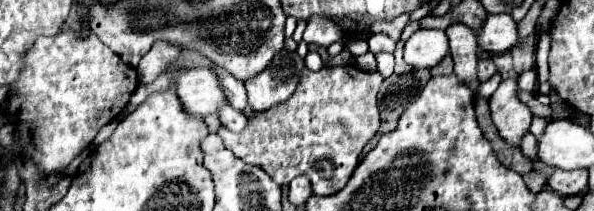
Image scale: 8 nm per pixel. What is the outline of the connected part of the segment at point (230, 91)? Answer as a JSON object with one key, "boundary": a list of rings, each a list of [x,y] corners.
{"boundary":[[[214,65],[216,73],[220,73],[220,79],[222,79],[222,85],[224,85],[224,93],[228,97],[228,103],[240,111],[240,113],[248,113],[248,95],[246,95],[246,89],[244,89],[244,83],[236,81],[230,73],[226,73],[226,69]]]}

